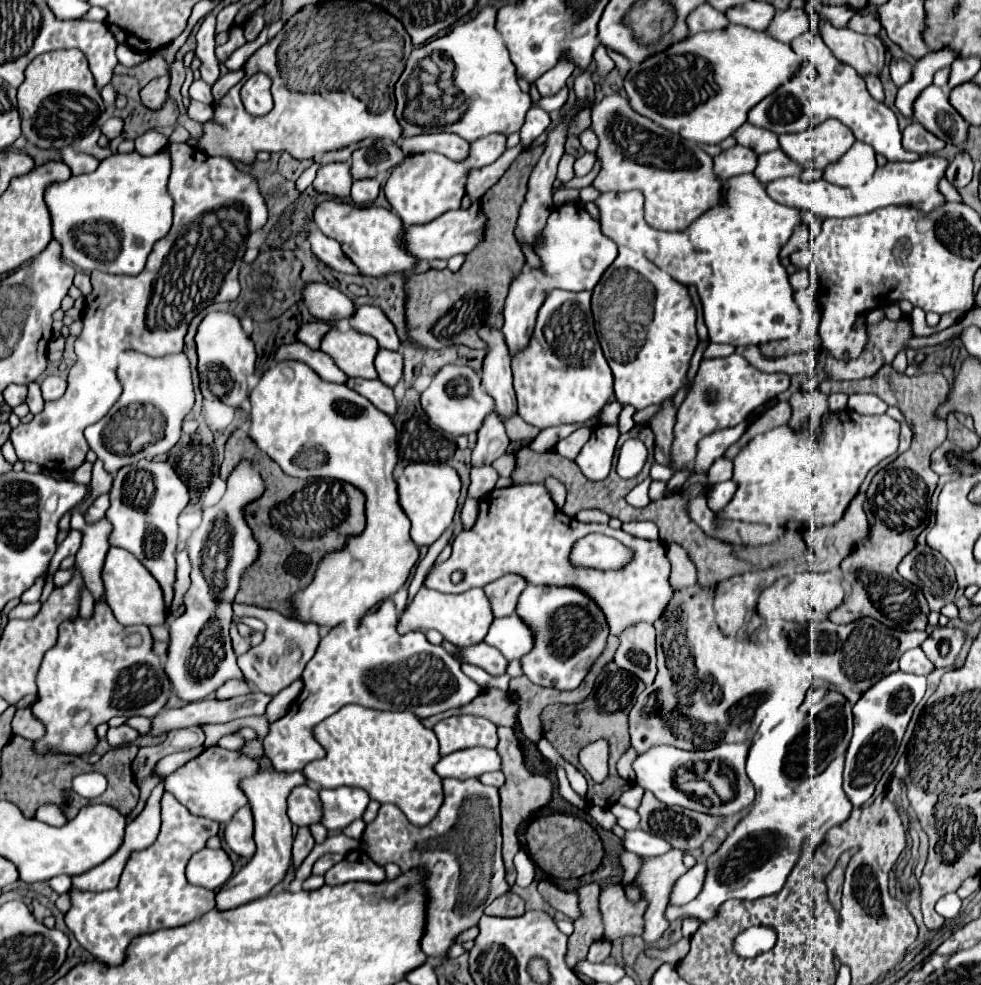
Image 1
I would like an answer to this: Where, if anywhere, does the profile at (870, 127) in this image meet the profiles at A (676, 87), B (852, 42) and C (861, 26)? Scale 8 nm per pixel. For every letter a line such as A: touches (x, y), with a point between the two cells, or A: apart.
A: touches (783, 83)
B: touches (840, 59)
C: apart

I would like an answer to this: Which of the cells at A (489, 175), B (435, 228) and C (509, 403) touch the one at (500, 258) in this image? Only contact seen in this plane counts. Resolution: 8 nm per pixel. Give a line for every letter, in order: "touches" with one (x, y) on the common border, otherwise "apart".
A: touches (502, 174)
B: touches (484, 228)
C: touches (482, 336)

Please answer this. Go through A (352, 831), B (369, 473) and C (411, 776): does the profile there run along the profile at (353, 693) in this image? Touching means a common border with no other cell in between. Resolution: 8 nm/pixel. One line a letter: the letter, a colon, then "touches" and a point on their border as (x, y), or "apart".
A: apart
B: touches (347, 622)
C: touches (337, 711)

